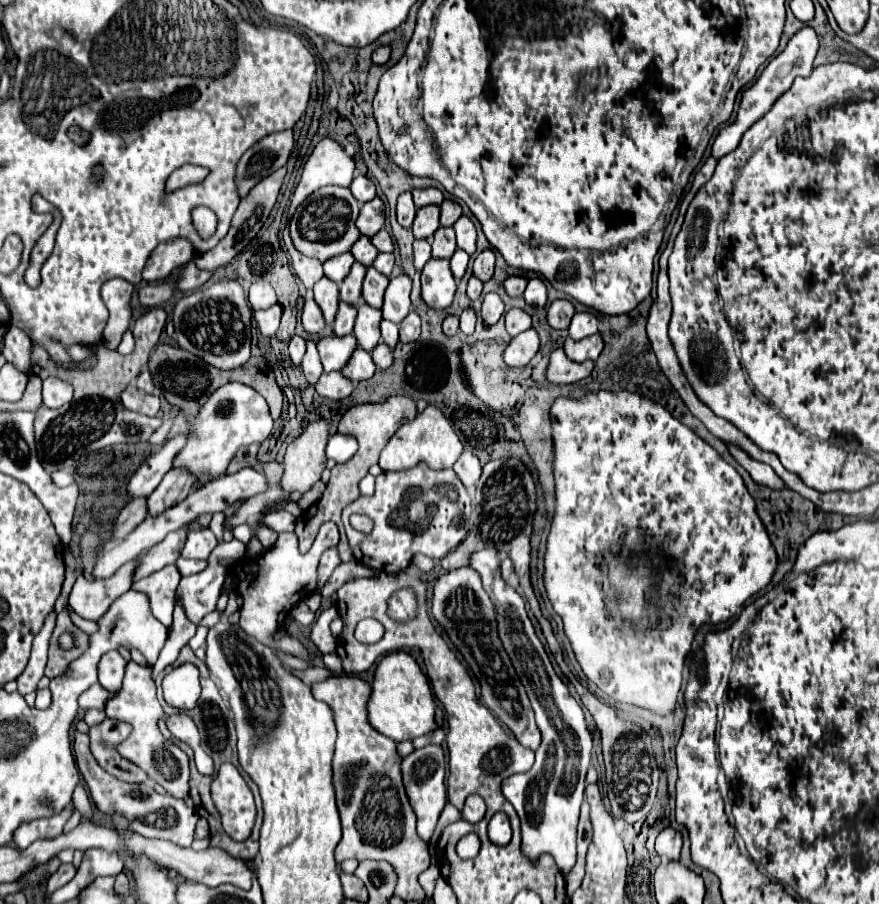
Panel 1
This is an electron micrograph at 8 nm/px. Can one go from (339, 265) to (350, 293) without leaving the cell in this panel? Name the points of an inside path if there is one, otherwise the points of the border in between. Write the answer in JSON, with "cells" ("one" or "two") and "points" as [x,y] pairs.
{"cells":"two","points":[[339,285],[344,281],[344,278],[348,276],[355,261]]}

